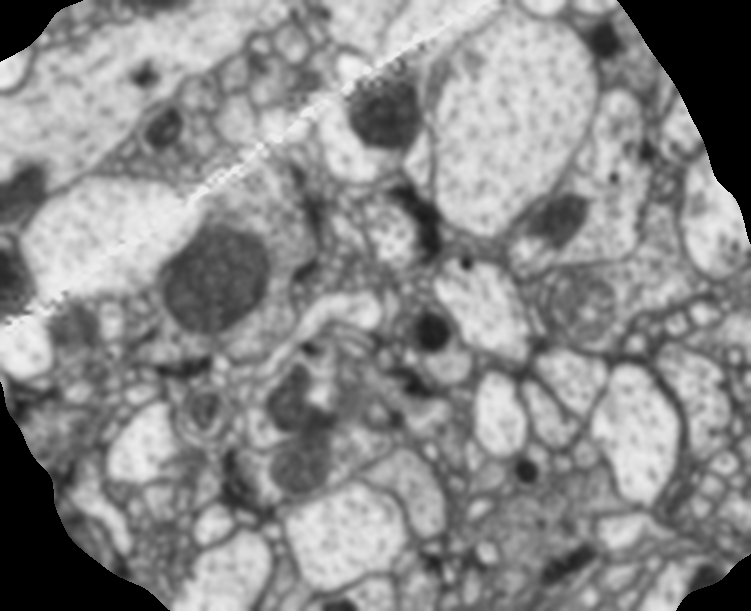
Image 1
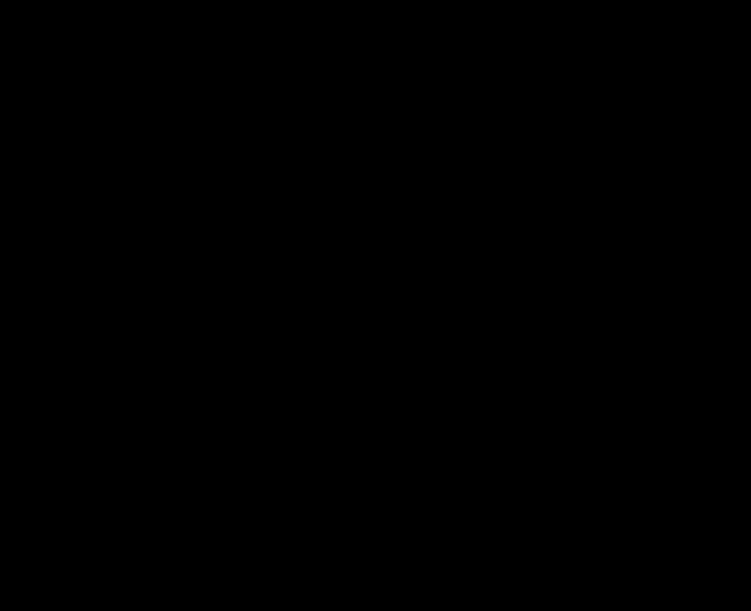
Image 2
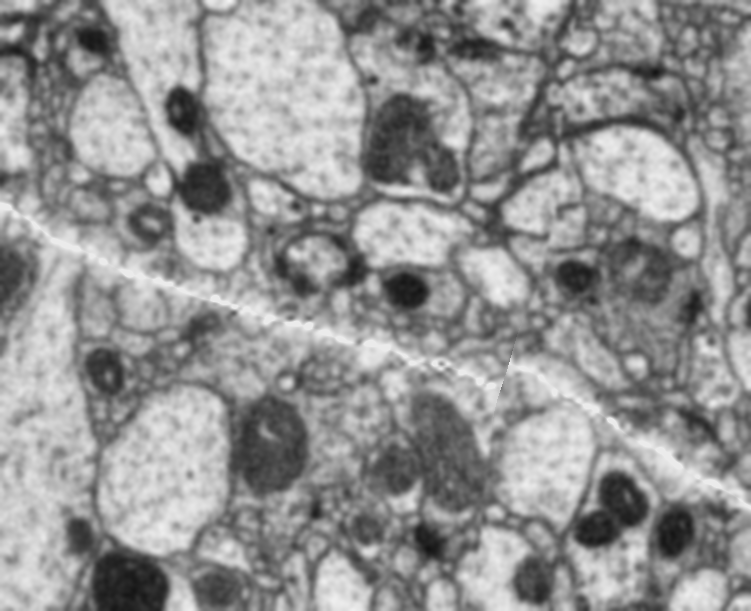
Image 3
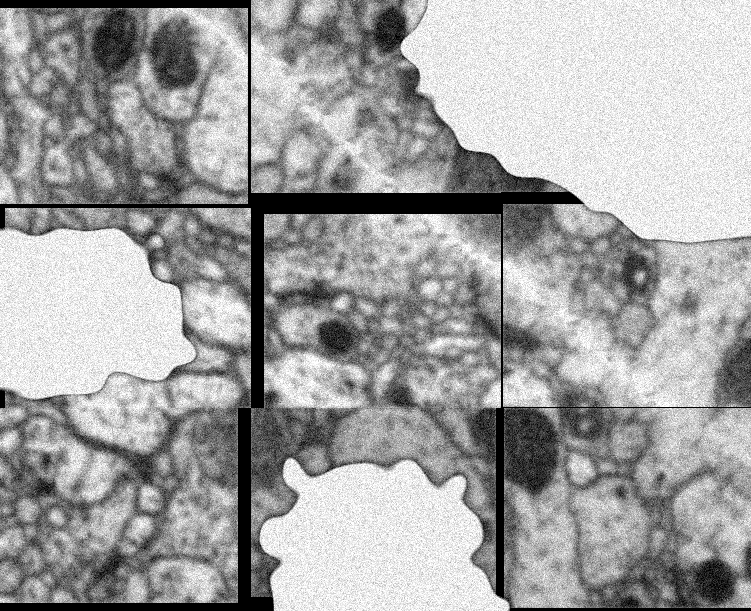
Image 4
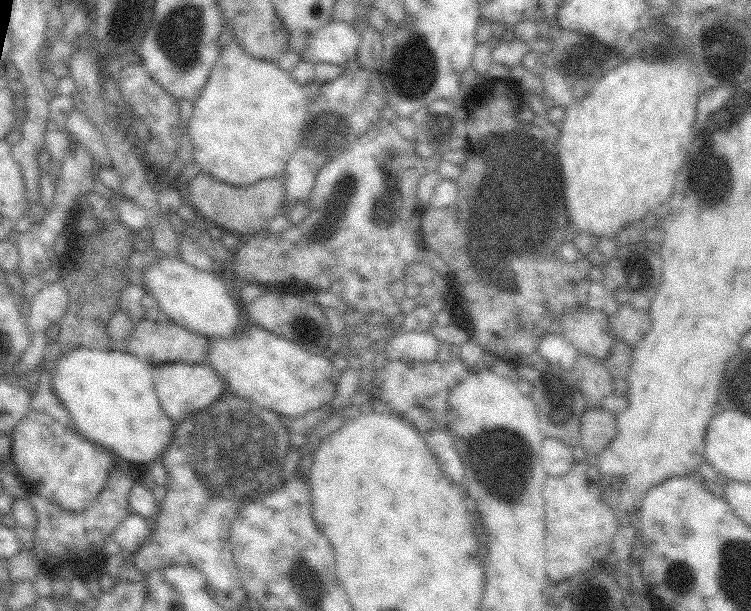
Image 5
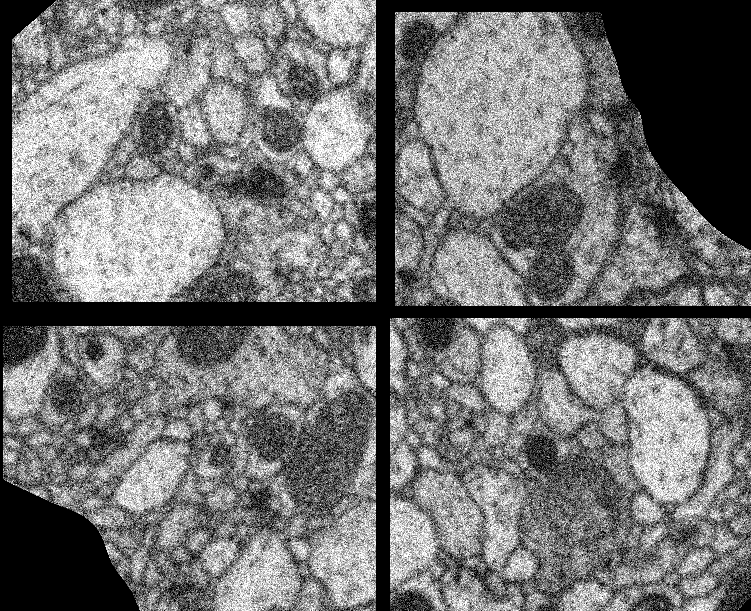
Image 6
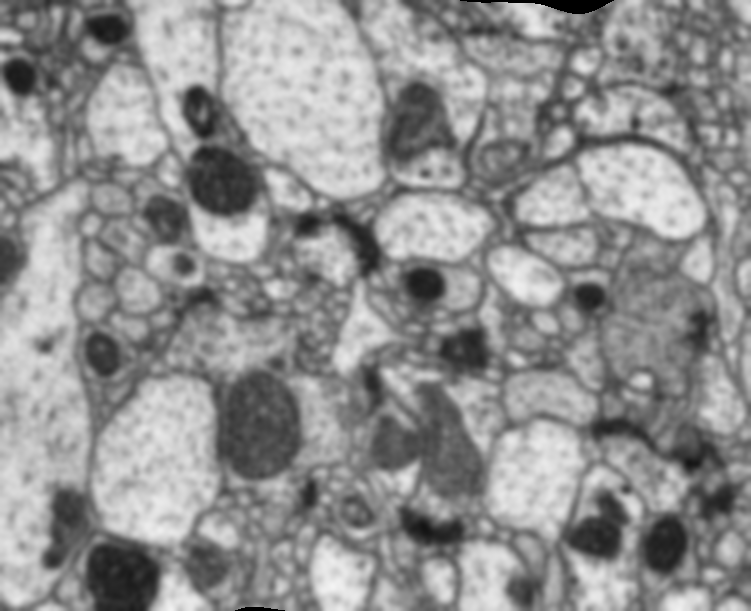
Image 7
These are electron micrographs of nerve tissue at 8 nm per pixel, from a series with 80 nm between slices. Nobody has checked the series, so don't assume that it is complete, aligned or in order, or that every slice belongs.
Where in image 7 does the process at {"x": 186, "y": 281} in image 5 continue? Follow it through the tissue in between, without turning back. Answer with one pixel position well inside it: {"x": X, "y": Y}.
{"x": 526, "y": 279}

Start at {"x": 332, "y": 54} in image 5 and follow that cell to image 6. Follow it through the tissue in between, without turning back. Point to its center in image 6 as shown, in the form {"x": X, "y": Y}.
{"x": 217, "y": 555}

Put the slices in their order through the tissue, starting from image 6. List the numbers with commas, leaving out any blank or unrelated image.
6, 3, 7, 1, 4, 5

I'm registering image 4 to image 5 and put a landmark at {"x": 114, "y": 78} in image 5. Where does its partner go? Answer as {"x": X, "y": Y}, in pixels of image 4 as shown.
{"x": 104, "y": 94}

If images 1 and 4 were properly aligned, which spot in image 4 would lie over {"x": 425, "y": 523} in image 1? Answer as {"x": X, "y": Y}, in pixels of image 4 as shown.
{"x": 194, "y": 197}

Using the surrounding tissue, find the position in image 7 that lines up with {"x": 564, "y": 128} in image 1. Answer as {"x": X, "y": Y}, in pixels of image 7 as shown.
{"x": 351, "y": 56}

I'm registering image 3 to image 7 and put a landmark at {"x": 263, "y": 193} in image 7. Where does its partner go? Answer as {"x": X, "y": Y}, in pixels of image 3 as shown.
{"x": 250, "y": 202}

